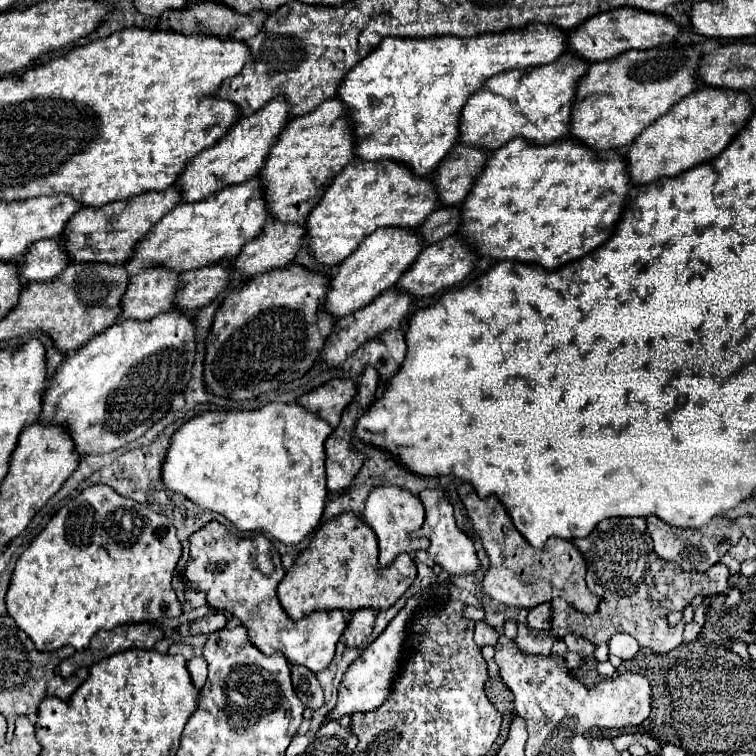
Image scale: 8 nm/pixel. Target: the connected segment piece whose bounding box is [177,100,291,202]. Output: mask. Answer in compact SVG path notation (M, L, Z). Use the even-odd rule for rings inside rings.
M271 100L271 104L255 112L255 116L237 120L237 124L233 124L225 138L221 138L213 148L207 148L199 156L195 156L179 176L177 186L183 190L183 202L203 200L229 184L241 184L243 180L259 174L271 148L275 146L275 140L279 138L279 132L283 132L289 120L291 116L287 116L287 104L283 104L283 100Z

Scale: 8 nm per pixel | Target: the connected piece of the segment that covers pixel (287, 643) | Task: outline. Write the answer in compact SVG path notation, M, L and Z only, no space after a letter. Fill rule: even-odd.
M209 522L205 528L191 534L189 542L191 542L191 558L189 558L187 568L185 568L187 586L193 588L193 590L203 590L207 594L209 604L221 604L223 610L227 610L235 618L239 618L241 624L247 626L247 630L249 630L249 640L263 654L271 656L275 652L283 652L285 658L291 664L301 664L301 666L305 666L309 670L313 670L315 674L325 670L331 664L331 660L335 656L335 646L337 646L337 642L339 642L339 638L341 638L341 634L343 634L343 630L347 626L341 610L329 610L329 612L319 610L319 612L313 612L307 618L299 620L299 622L291 620L285 614L285 610L281 608L279 598L277 598L277 586L283 580L285 570L281 566L279 552L275 550L275 546L263 534L241 538L241 536L235 536L235 534L227 532L227 528L223 524Z

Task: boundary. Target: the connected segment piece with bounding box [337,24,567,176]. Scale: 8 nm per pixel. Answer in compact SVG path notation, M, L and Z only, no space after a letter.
M531 24L531 28L519 28L519 32L487 32L483 36L471 36L471 38L457 38L457 36L431 36L427 40L411 40L411 38L387 38L379 44L379 48L375 48L375 52L371 52L371 56L367 56L367 60L361 60L343 80L343 88L339 88L337 96L347 104L347 108L351 108L351 118L355 124L355 136L357 136L357 156L363 160L397 160L403 162L407 166L411 166L411 170L415 170L415 174L419 176L431 176L435 172L435 168L439 166L439 162L447 156L447 152L457 144L459 140L459 116L463 106L467 104L469 96L475 94L491 76L505 72L505 70L523 70L529 66L539 66L539 64L549 64L551 60L557 60L557 56L563 56L563 40L567 40L567 32L553 32L555 28L547 26L547 24Z

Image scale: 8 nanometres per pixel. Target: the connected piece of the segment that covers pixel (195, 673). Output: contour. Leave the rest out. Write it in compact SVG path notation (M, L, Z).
M193 658L187 662L187 670L191 674L191 680L195 684L197 690L201 690L205 686L205 680L207 680L207 662L205 658Z

